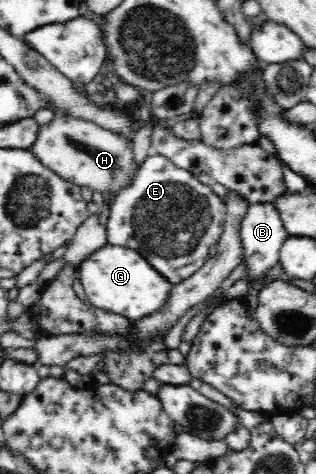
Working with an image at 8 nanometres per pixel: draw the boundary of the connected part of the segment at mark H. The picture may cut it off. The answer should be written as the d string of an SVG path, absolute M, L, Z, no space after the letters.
M56 116L46 125L41 125L37 129L37 138L28 151L65 181L71 181L80 187L85 185L92 191L109 189L111 195L123 189L123 185L131 181L139 167L133 161L133 145L95 123L67 116Z

